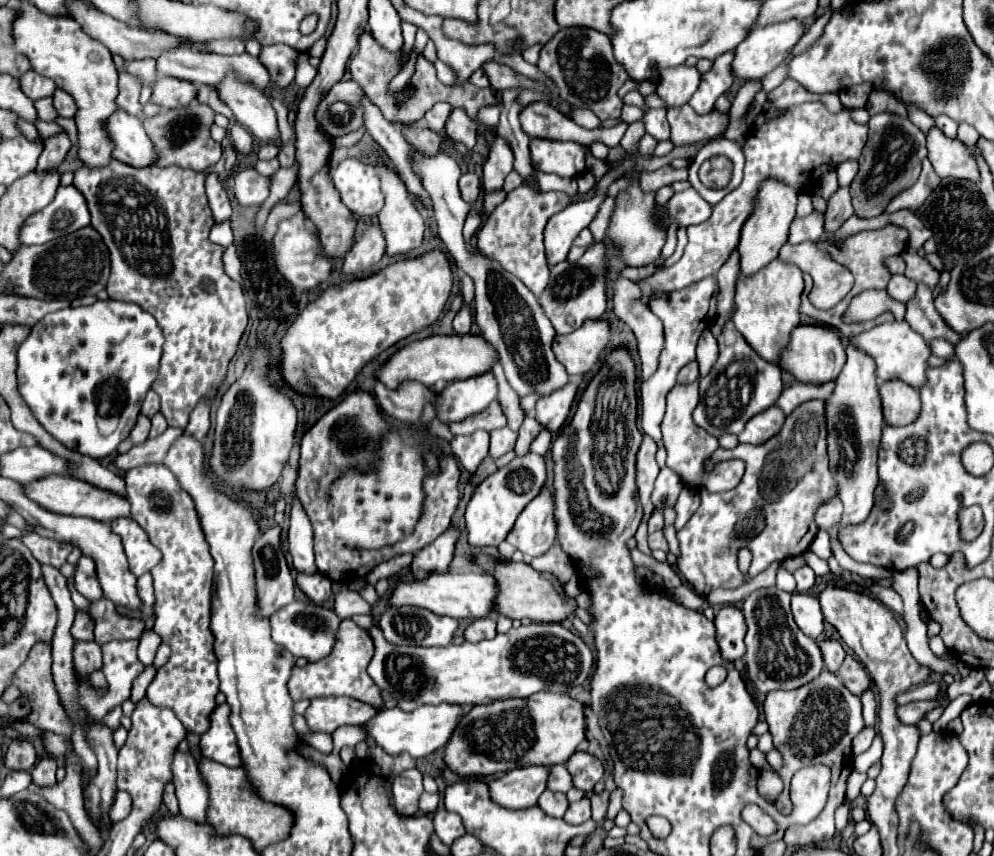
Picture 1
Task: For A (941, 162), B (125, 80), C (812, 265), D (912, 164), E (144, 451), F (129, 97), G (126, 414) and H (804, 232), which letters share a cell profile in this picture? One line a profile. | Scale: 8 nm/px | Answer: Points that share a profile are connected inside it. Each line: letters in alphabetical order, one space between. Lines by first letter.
A
B F
C
D
E
G
H

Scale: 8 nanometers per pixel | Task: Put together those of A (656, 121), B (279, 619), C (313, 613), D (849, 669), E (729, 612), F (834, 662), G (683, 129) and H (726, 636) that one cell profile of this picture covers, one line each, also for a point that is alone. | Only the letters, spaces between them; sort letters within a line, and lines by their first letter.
A
B C
D
E H
F
G

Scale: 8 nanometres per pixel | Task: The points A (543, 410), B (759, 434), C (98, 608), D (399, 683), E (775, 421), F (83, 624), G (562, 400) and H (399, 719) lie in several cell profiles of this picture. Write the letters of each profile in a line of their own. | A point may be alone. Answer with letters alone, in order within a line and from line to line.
A G
B E
C
D
F
H

